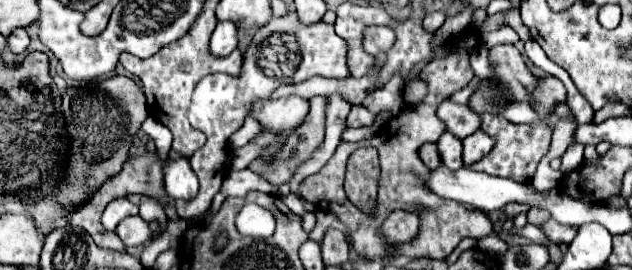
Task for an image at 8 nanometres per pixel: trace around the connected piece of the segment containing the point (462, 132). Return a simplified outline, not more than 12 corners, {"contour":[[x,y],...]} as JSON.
{"contour":[[450,100],[436,116],[460,140],[480,128],[480,116]]}

